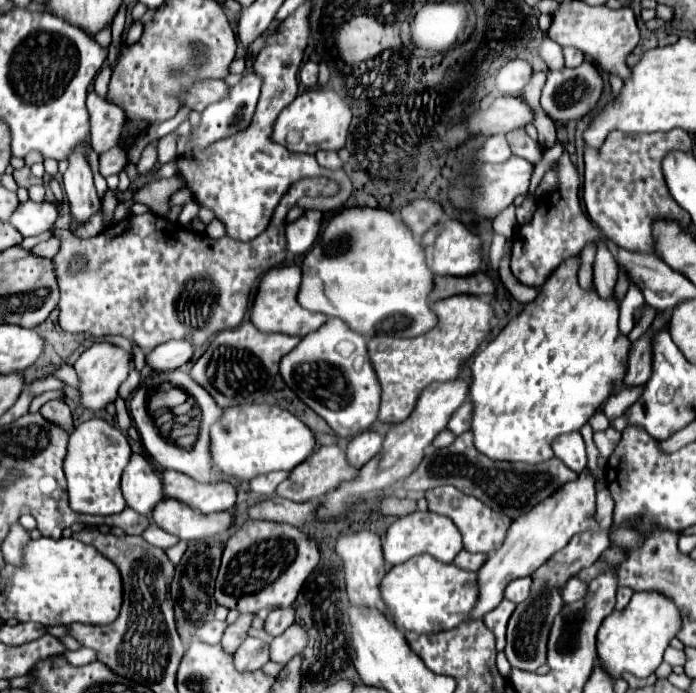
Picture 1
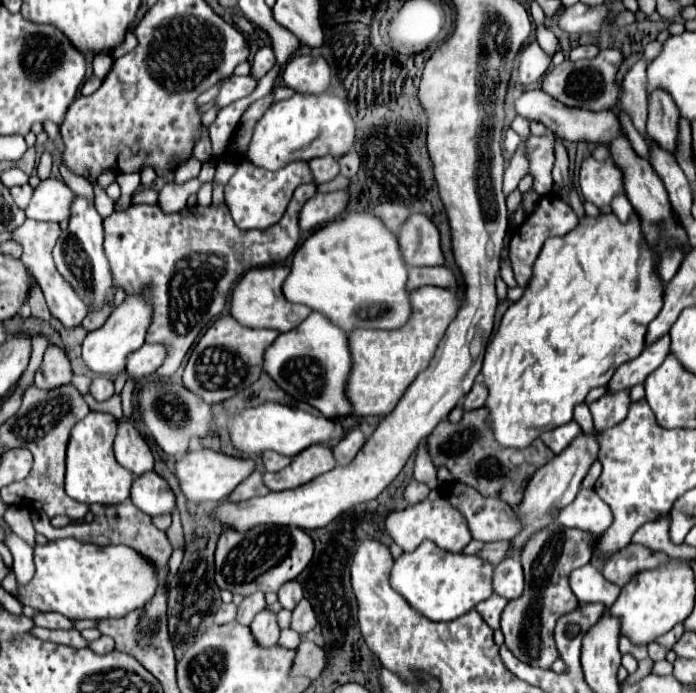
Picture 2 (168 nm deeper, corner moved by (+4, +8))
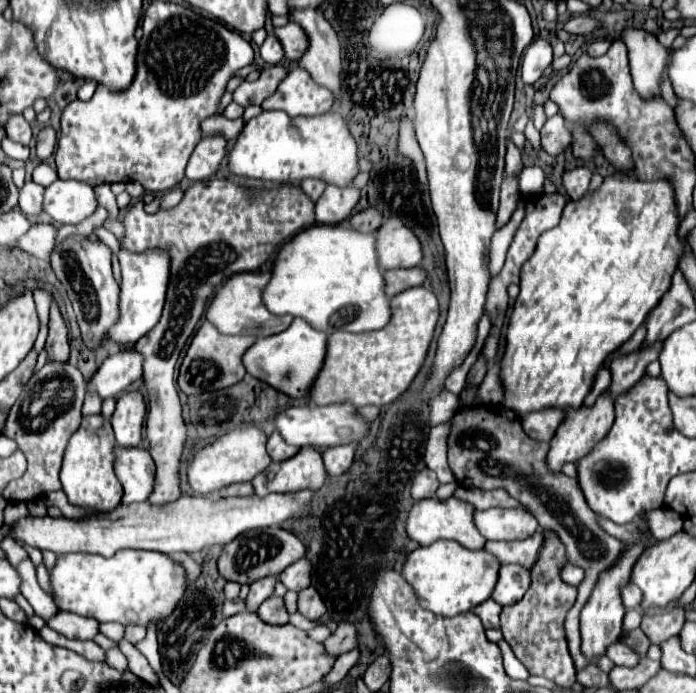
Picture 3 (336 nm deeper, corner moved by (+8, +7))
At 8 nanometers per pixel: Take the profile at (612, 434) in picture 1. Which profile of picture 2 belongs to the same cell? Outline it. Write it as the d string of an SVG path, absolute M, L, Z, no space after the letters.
M609 390L605 396L601 396L599 400L595 400L589 406L591 412L593 412L595 428L601 432L601 430L621 422L627 416L629 404L631 404L629 390L619 390L619 392L611 392Z

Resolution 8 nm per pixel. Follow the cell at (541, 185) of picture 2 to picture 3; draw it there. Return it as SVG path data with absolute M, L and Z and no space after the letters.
M561 113L547 119L547 123L541 129L541 147L549 155L559 155L567 145L571 143L571 131L565 125L565 119Z

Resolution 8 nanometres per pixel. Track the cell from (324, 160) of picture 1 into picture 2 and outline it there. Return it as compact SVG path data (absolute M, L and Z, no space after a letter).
M333 156L315 158L313 162L309 162L309 168L311 168L311 174L313 174L313 182L317 186L333 180L339 174L339 164L337 164L337 158L333 158Z

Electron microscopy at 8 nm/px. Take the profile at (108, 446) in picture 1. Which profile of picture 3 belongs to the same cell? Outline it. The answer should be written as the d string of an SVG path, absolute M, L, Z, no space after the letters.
M103 415L83 417L81 427L71 435L61 467L61 485L71 505L95 511L113 511L121 503L123 487L115 475L115 437L111 423Z

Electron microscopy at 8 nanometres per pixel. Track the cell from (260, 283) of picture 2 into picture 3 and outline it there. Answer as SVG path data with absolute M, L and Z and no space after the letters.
M237 273L233 275L213 297L209 309L207 309L207 319L223 333L223 335L253 335L253 337L269 337L275 333L285 331L293 317L283 315L277 317L267 311L263 303L263 291L271 279L271 273Z

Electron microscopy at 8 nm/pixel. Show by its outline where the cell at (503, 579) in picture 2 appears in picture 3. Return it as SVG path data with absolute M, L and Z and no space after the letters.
M501 565L499 581L491 597L499 605L513 605L525 595L525 591L529 589L529 583L531 583L529 569L521 565Z

